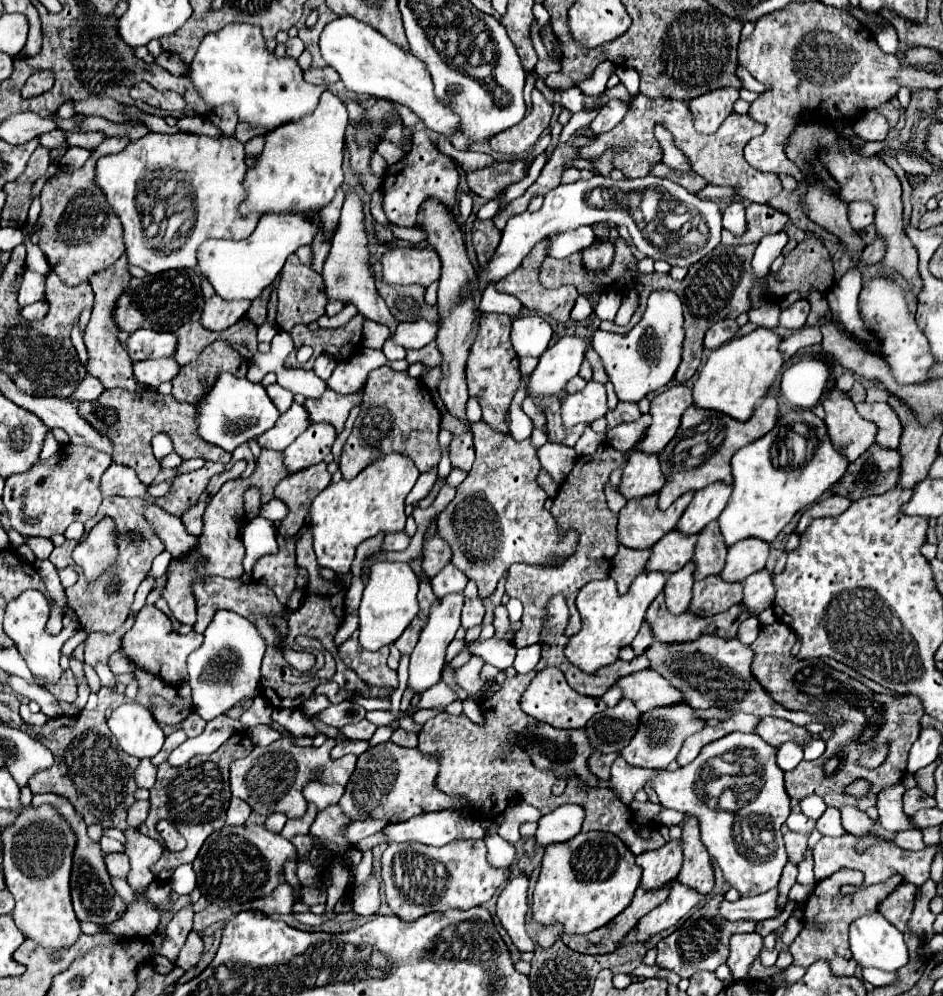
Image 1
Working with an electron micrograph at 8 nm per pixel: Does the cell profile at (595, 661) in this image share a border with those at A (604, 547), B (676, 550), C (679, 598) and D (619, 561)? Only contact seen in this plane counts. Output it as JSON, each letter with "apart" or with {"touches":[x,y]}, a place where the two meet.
{"A":{"touches":[576,606]},"B":{"touches":[656,571]},"C":{"touches":[664,584]},"D":{"touches":[628,588]}}

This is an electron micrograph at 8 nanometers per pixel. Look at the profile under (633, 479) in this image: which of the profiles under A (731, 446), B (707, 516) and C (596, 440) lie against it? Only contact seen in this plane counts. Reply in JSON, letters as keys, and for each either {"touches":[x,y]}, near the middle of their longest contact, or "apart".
{"A":{"touches":[661,472]},"B":"apart","C":"apart"}

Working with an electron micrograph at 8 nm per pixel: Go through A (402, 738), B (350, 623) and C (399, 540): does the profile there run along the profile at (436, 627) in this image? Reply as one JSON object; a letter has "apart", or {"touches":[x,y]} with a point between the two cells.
{"A":"apart","B":"apart","C":"apart"}

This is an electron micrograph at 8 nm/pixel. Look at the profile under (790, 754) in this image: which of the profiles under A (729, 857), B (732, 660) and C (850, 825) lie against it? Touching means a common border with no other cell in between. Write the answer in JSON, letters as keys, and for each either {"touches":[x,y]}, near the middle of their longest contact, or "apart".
{"A":{"touches":[776,761]},"B":"apart","C":"apart"}

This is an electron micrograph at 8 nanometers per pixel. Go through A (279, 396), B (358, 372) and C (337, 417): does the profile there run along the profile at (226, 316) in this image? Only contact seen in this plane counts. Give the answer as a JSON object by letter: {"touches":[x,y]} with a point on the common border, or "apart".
{"A":"apart","B":"apart","C":"apart"}

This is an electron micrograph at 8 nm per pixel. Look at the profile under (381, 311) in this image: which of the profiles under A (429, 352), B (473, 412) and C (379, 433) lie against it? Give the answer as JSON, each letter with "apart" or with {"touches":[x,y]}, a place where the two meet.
{"A":"apart","B":"apart","C":"apart"}

